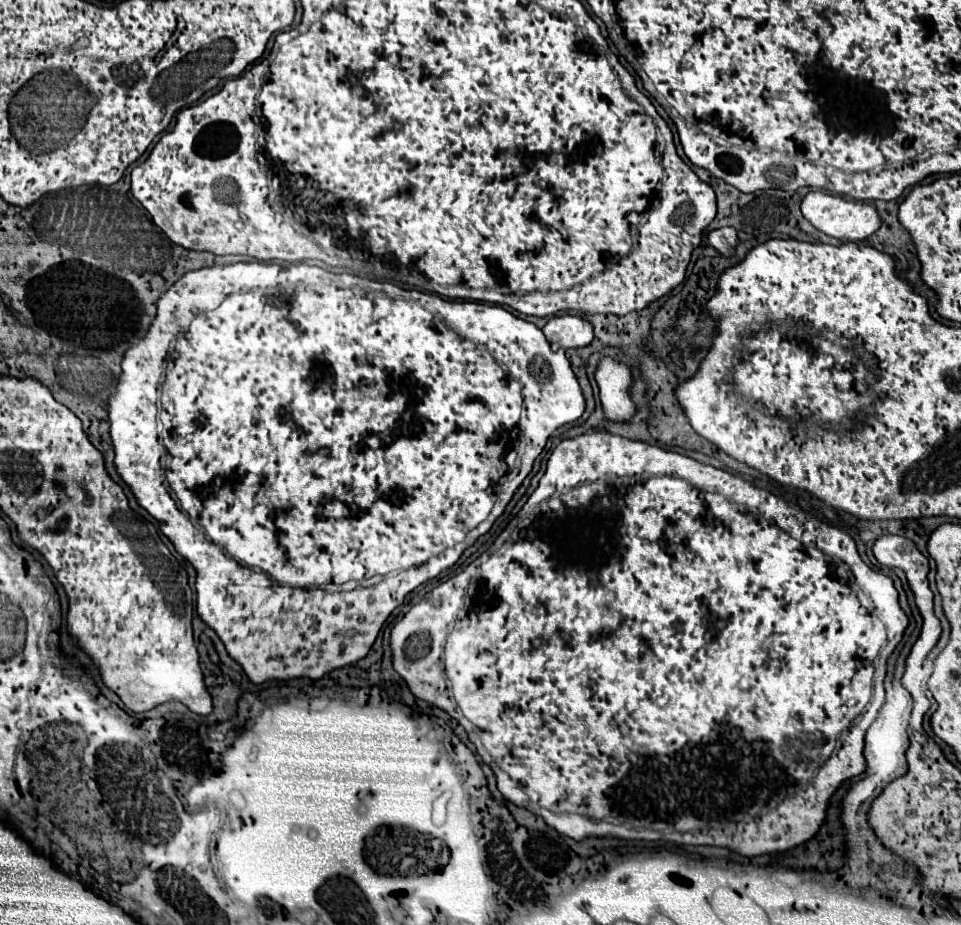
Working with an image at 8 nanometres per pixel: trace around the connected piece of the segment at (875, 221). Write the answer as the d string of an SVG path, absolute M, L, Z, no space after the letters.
M823 191L807 193L801 203L801 213L813 223L813 227L841 241L863 241L881 227L881 219L871 203L859 203L859 201L851 201L851 199L823 193Z

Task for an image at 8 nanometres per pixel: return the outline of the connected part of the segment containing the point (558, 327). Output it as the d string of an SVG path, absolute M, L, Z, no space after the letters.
M561 315L543 327L543 335L551 349L581 349L591 343L593 327L577 315Z

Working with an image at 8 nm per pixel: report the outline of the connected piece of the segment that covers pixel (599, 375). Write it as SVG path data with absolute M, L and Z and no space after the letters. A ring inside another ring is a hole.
M605 357L597 367L595 379L599 385L605 417L611 421L629 421L635 411L635 405L627 395L627 389L631 385L629 367Z

